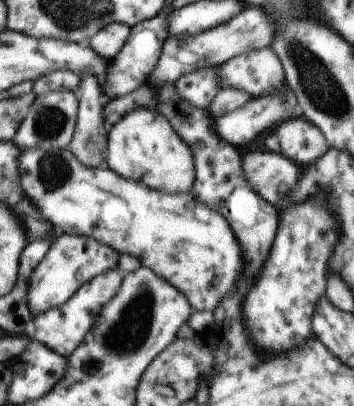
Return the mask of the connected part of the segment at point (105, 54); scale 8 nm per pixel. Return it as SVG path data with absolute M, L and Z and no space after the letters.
M127 23L107 25L90 37L90 46L104 59L114 59L126 44L131 29Z

